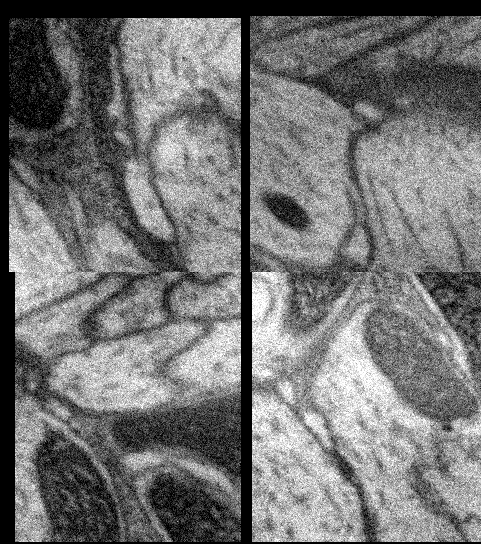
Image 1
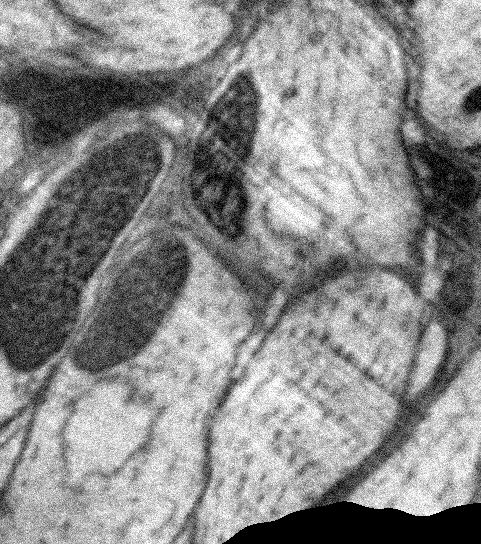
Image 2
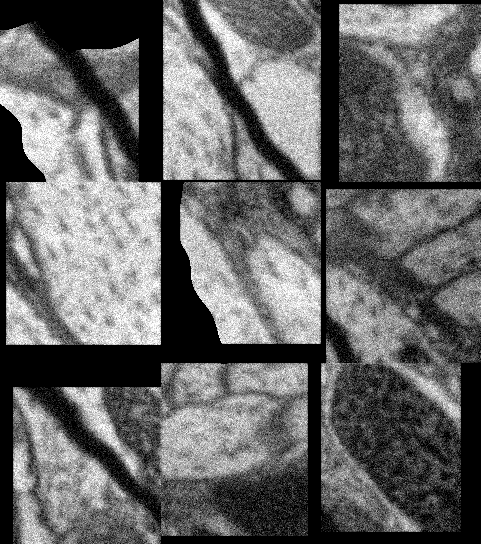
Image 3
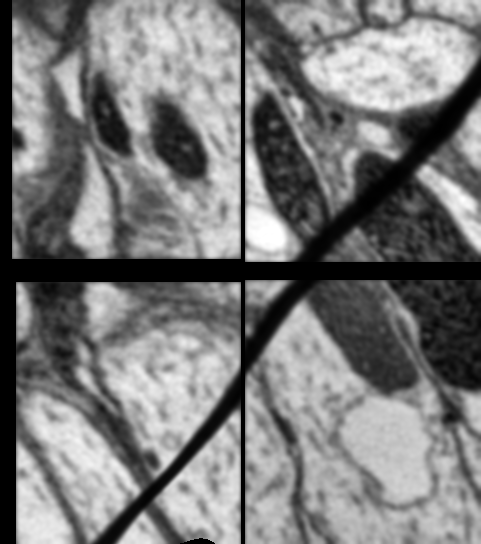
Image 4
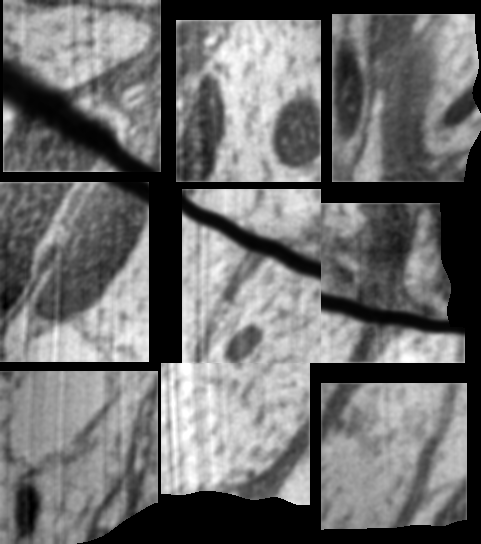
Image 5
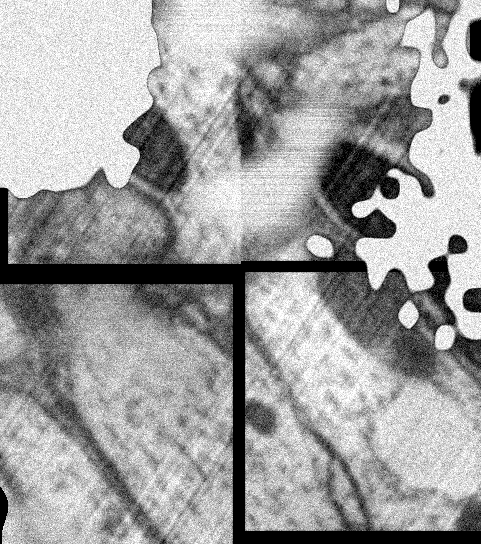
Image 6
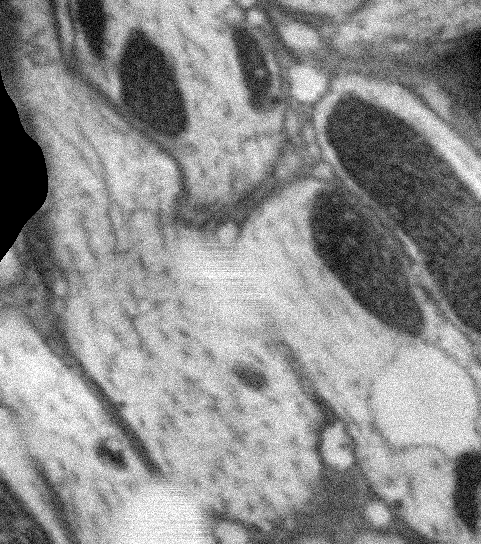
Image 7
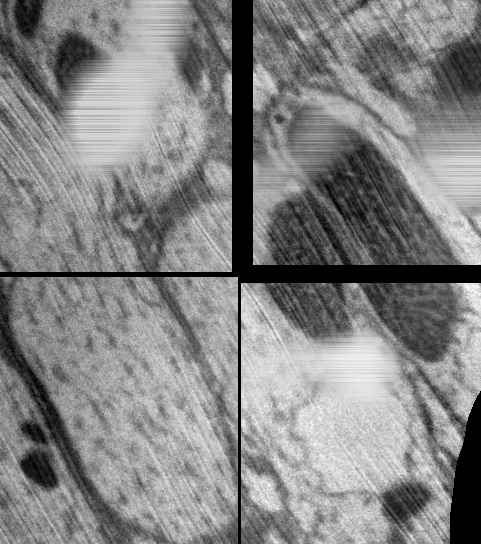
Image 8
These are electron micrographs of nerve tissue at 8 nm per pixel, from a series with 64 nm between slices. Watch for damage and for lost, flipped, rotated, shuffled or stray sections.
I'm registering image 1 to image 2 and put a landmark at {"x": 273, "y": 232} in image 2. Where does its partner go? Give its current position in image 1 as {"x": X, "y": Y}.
{"x": 267, "y": 311}

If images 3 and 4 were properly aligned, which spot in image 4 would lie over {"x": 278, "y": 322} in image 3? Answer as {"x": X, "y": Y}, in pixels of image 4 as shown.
{"x": 71, "y": 491}

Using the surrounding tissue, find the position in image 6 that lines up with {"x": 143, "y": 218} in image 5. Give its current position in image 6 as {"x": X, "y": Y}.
{"x": 324, "y": 291}

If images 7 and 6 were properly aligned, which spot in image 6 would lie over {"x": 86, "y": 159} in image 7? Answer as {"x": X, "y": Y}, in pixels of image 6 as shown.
{"x": 84, "y": 210}

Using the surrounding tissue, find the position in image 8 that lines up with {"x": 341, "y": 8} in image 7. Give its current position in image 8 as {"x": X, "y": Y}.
{"x": 299, "y": 22}

